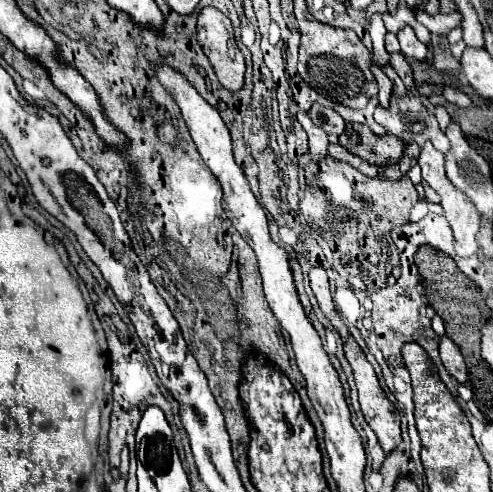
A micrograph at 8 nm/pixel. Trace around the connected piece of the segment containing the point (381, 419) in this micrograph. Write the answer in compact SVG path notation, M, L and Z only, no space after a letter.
M348 359L358 389L358 403L366 423L378 435L384 453L400 445L400 413L384 395L368 359Z

